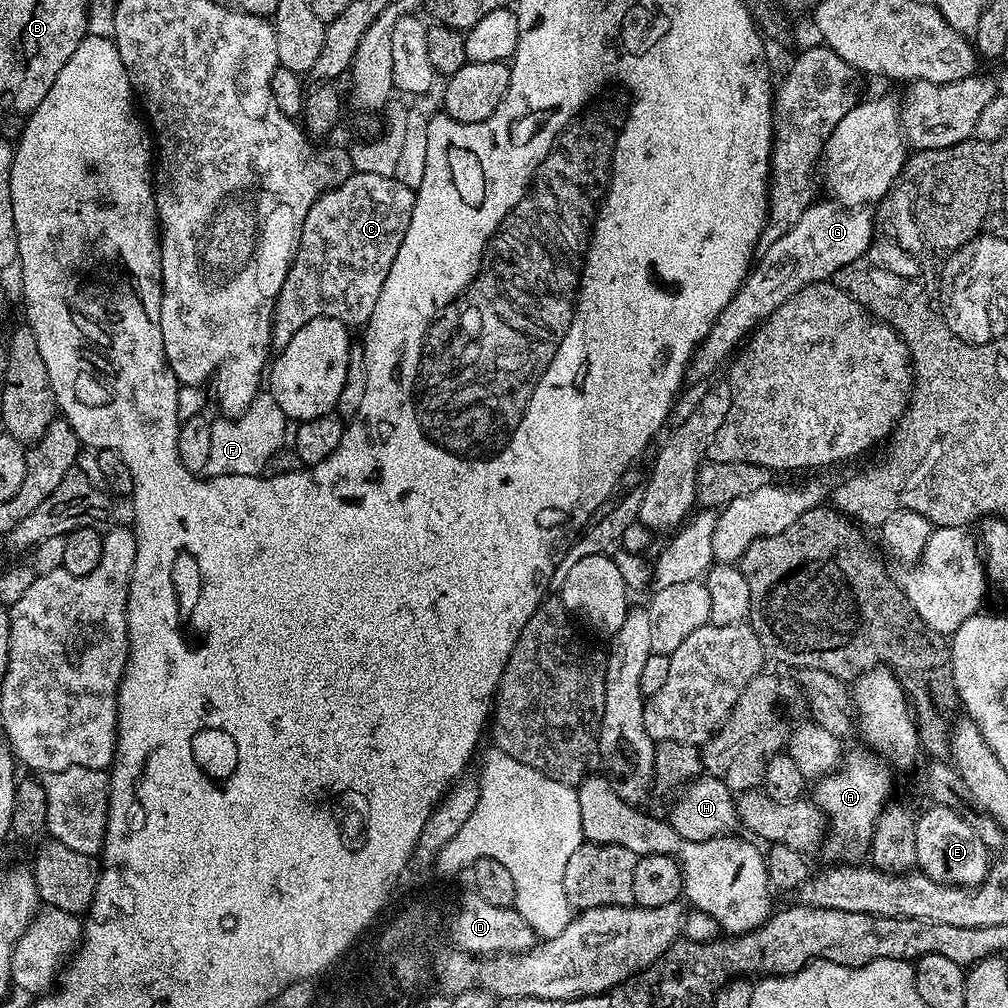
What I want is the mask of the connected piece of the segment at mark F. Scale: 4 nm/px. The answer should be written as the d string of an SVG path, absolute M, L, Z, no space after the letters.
M257 394L243 414L235 419L217 419L210 434L210 459L204 472L208 476L255 476L263 473L274 450L285 447L290 432L290 421L284 411L274 402L271 394Z

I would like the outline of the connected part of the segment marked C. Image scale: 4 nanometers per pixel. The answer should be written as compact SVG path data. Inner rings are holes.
M357 171L341 184L320 193L302 222L296 255L292 257L286 282L282 282L282 290L276 296L272 312L272 344L277 349L284 348L306 322L319 316L334 318L349 326L367 325L378 303L378 294L382 294L386 274L390 274L390 266L394 266L394 258L398 258L398 246L402 246L402 238L406 238L415 201L415 191L394 176L382 177Z

